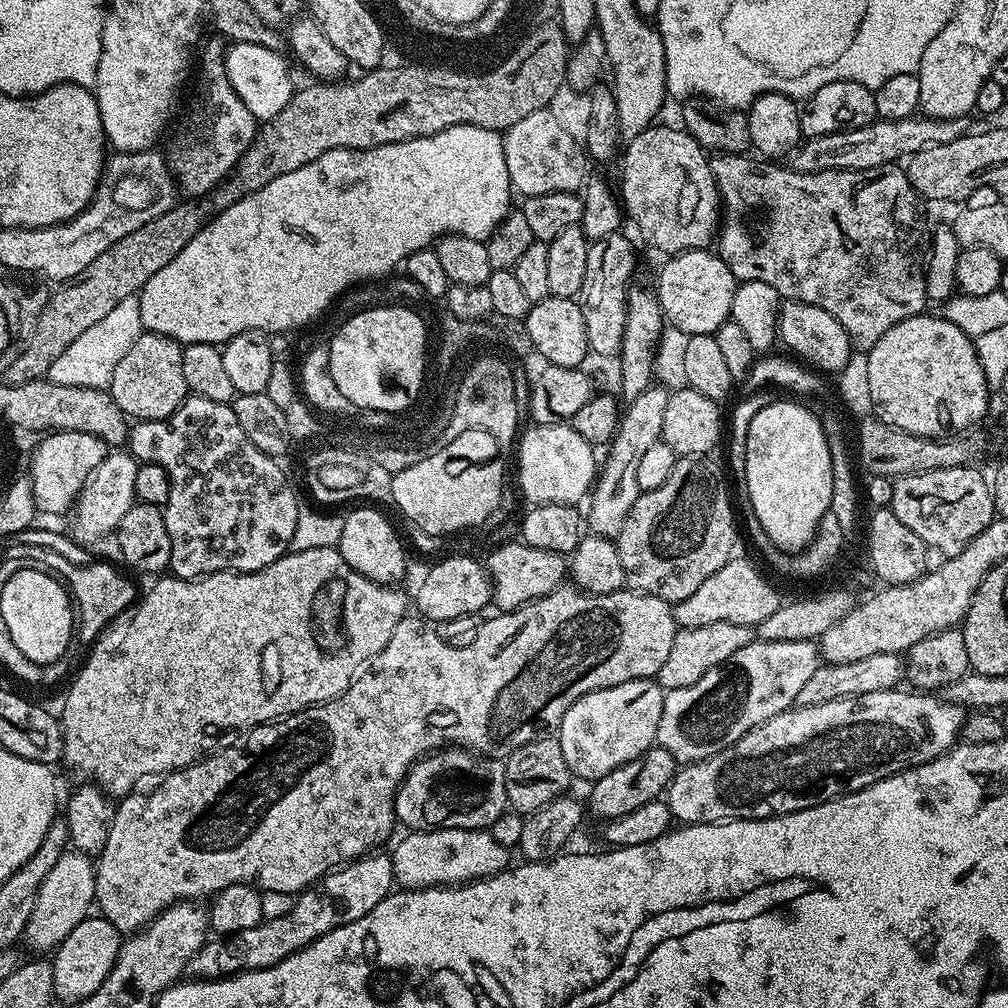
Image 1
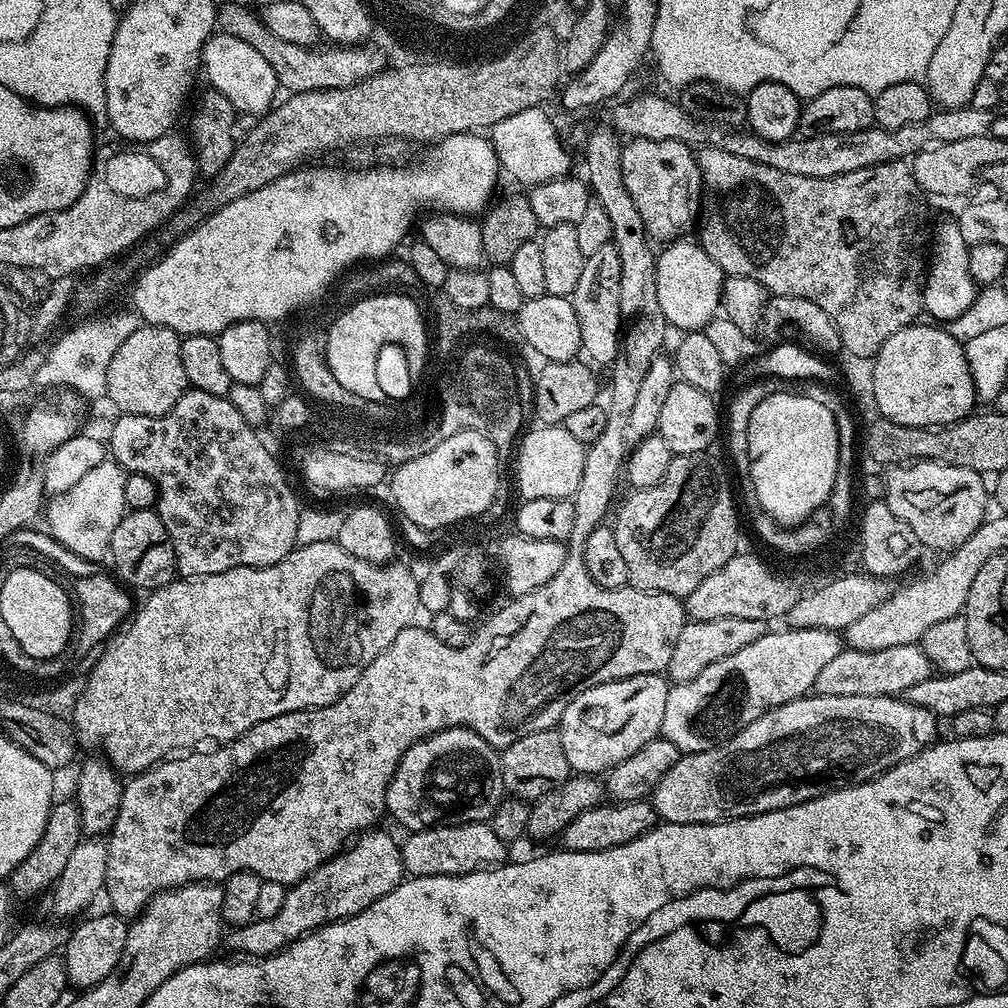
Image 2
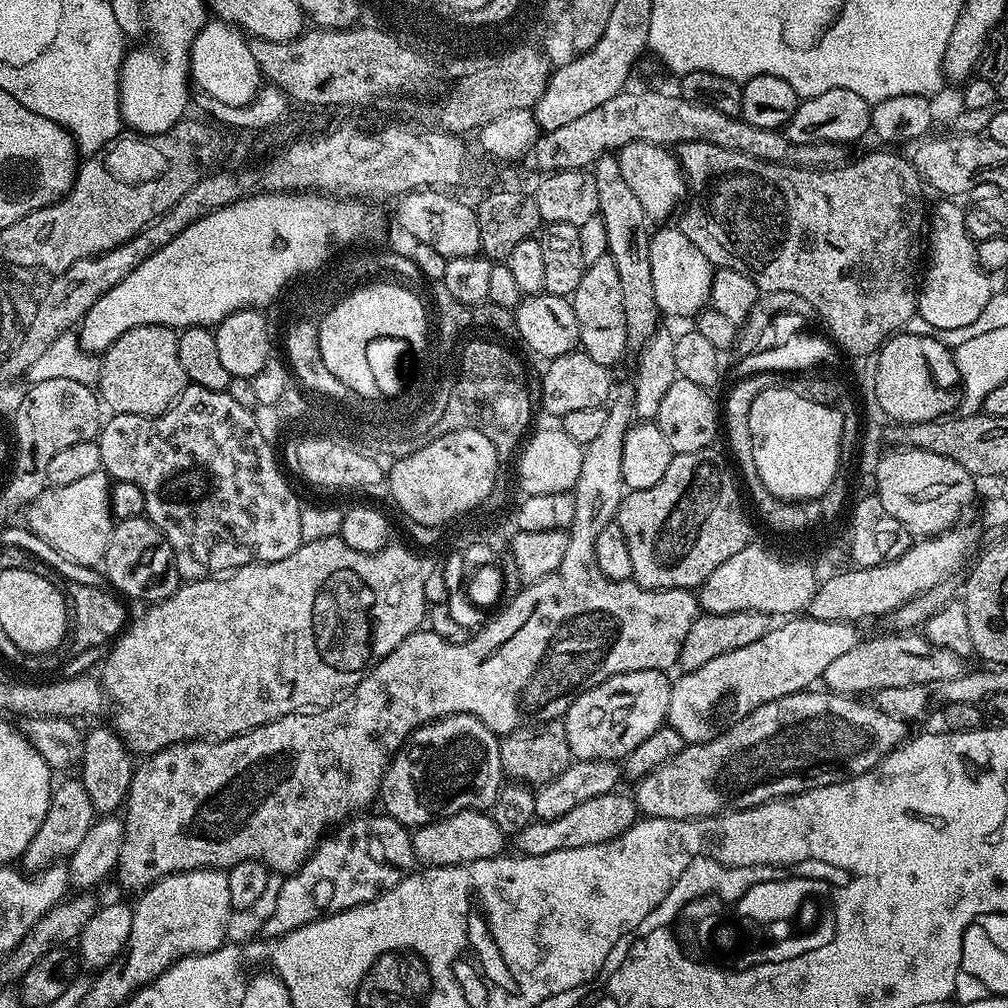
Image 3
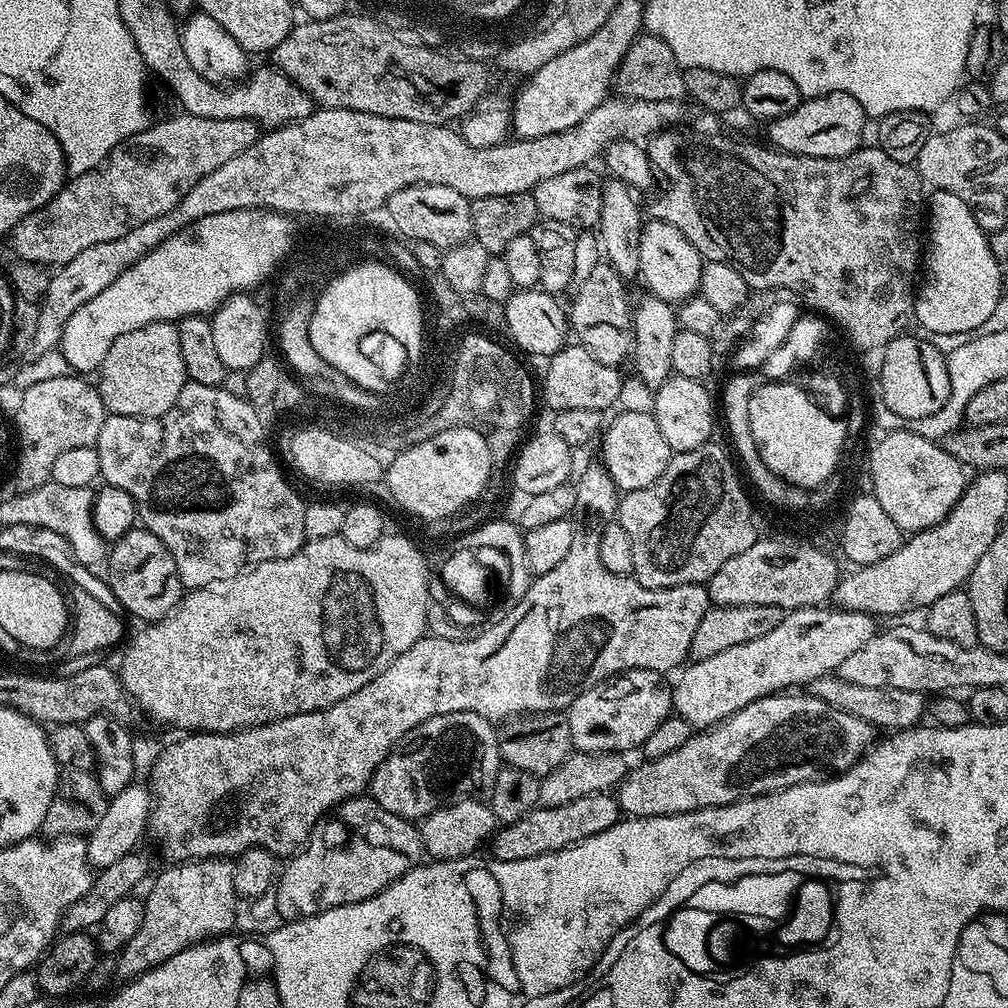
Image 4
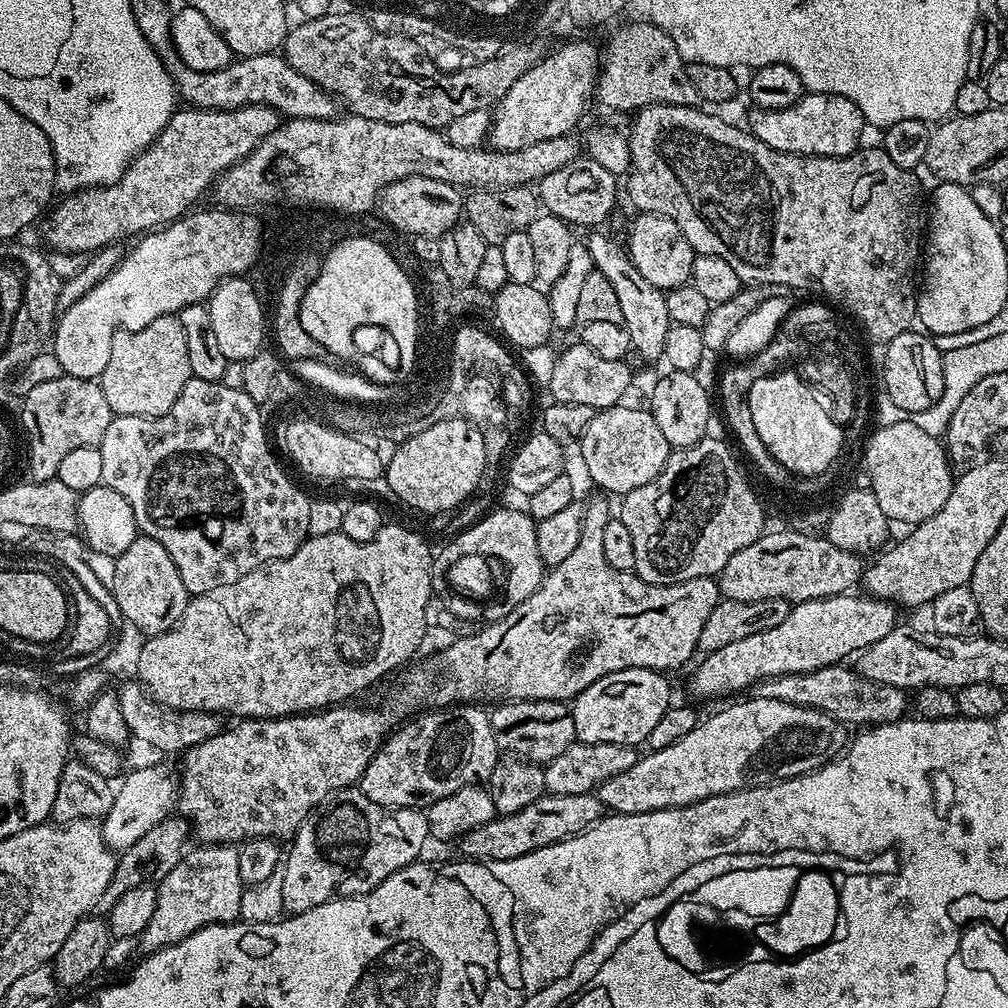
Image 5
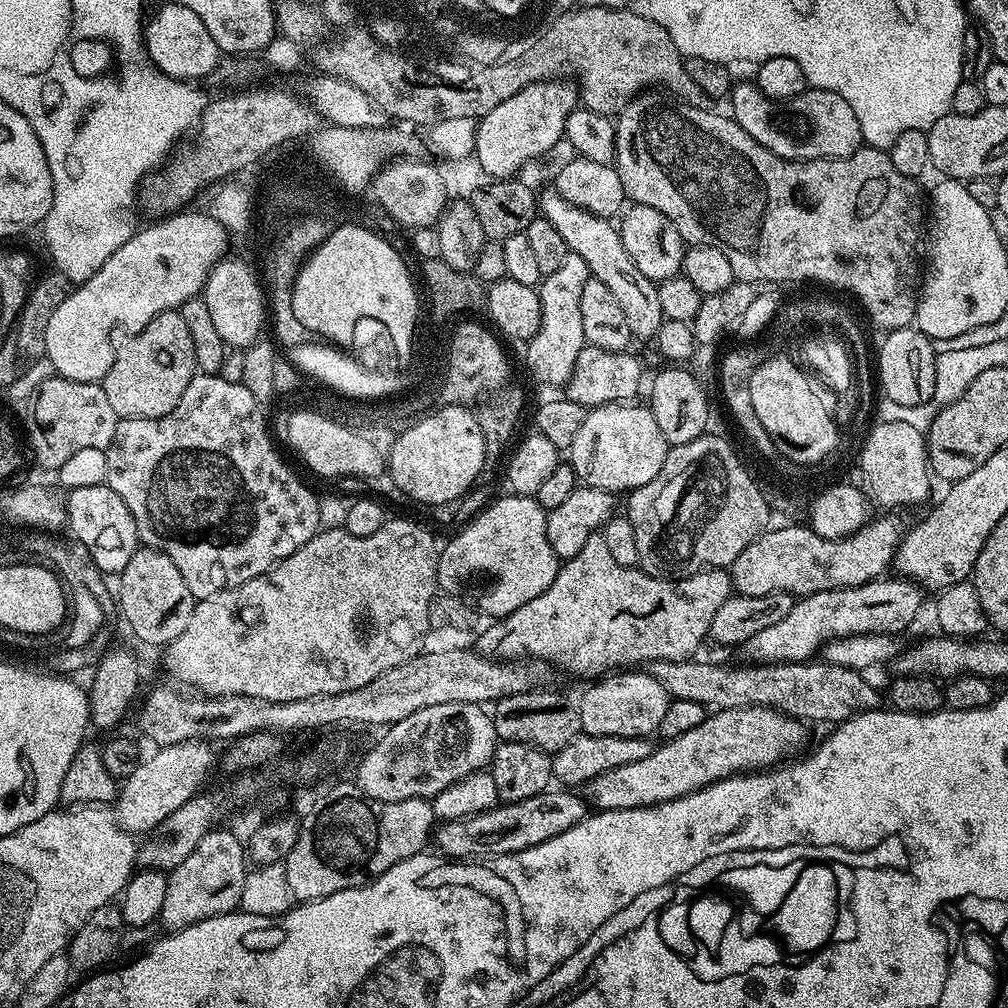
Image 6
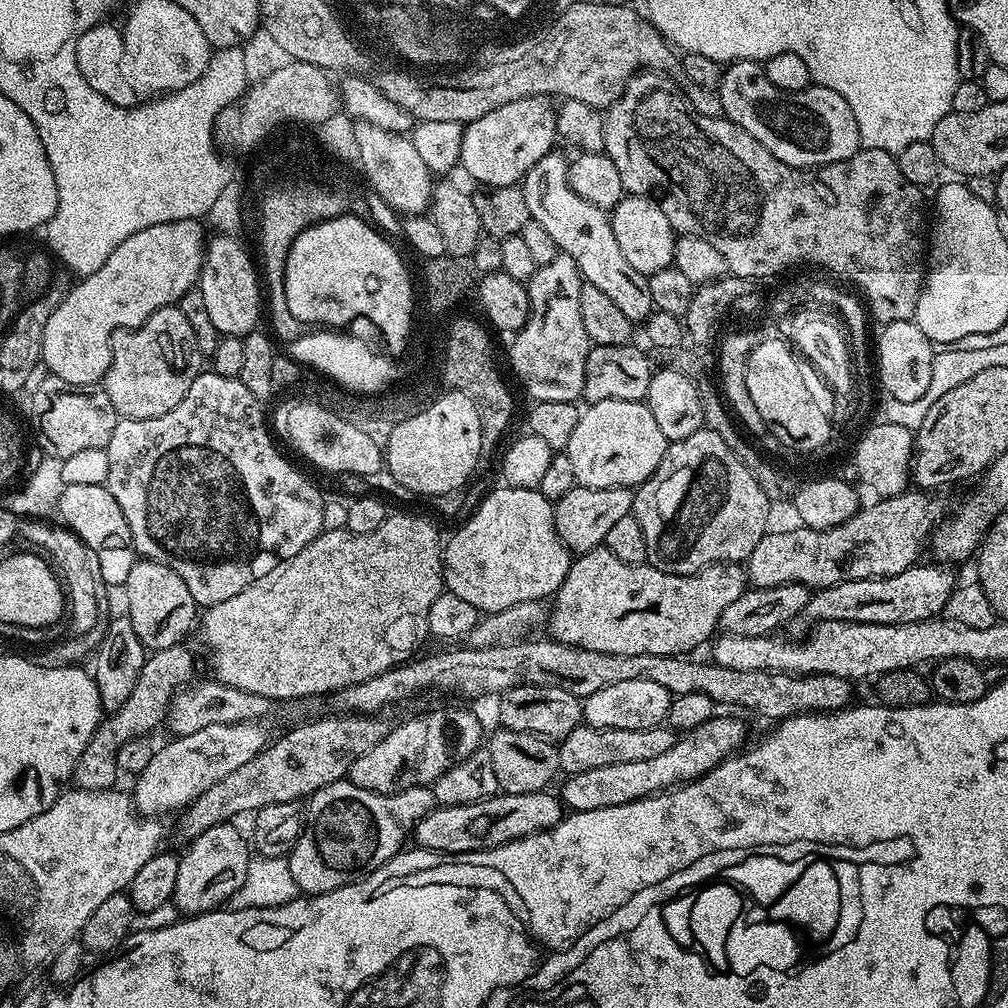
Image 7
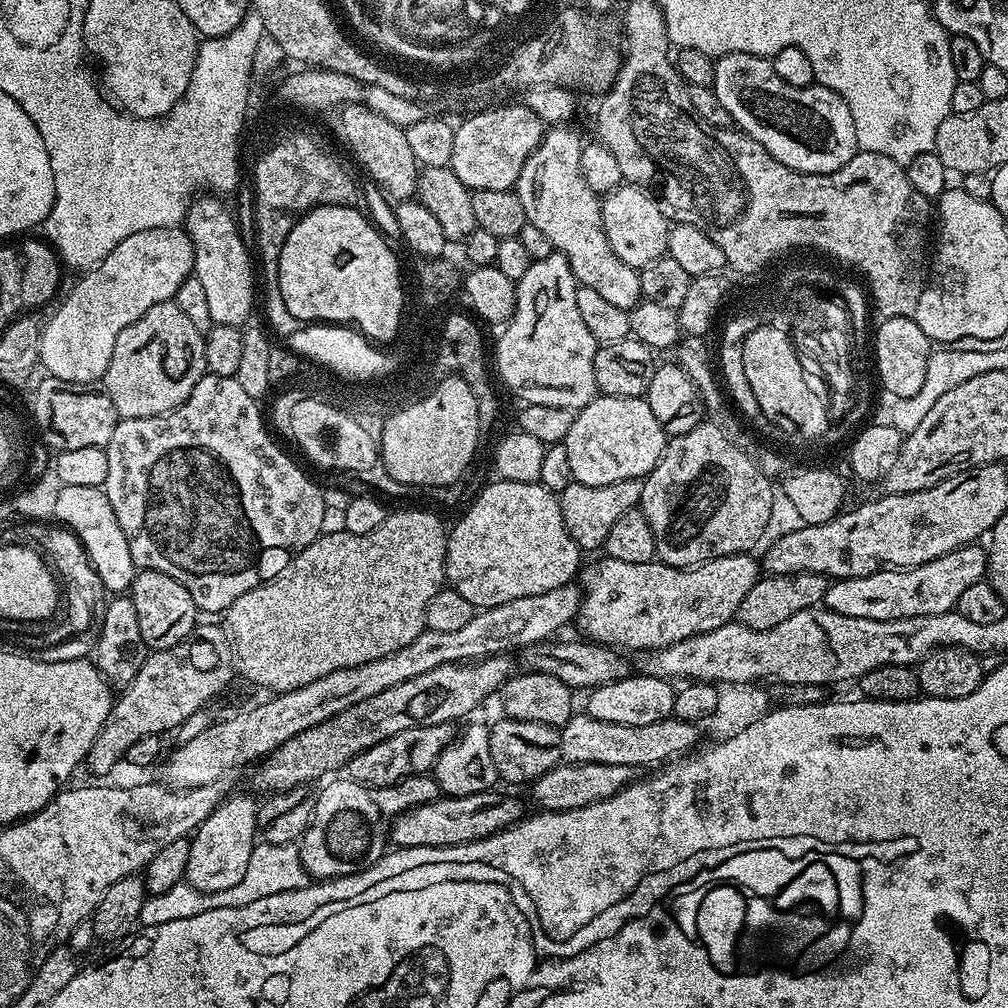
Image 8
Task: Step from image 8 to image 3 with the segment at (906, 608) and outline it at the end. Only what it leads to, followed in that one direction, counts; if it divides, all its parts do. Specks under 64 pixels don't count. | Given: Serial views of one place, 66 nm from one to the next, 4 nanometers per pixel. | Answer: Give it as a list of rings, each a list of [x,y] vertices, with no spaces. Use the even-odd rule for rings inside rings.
[[[804,614],[799,618],[785,619],[781,624],[784,624],[781,628],[780,625],[773,627],[771,632],[765,634],[768,640],[758,638],[758,642],[750,642],[750,646],[742,646],[742,650],[730,650],[730,654],[722,654],[706,662],[706,666],[698,666],[698,670],[677,675],[678,678],[672,680],[666,724],[682,734],[685,745],[710,742],[727,728],[742,722],[742,718],[758,710],[758,706],[777,700],[779,696],[789,696],[791,692],[805,691],[804,676],[808,676],[811,685],[815,685],[823,677],[826,666],[853,649],[858,641],[857,625],[847,620],[822,622]]]

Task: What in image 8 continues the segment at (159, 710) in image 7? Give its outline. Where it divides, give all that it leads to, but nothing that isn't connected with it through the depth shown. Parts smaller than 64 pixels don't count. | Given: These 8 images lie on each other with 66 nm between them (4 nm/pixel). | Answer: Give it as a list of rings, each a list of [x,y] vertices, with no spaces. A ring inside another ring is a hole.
[[[219,623],[204,624],[169,649],[153,651],[138,670],[138,678],[115,697],[110,714],[90,746],[86,768],[104,776],[123,761],[130,746],[147,735],[171,733],[190,718],[190,714],[207,709],[208,703],[234,677],[234,648]]]

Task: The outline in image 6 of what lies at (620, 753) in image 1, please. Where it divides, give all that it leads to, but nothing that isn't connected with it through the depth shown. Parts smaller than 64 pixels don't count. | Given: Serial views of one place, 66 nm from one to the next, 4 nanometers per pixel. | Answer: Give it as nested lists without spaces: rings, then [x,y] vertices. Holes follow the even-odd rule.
[[[620,670],[597,679],[578,700],[580,730],[585,736],[651,737],[659,733],[669,696],[644,670]]]

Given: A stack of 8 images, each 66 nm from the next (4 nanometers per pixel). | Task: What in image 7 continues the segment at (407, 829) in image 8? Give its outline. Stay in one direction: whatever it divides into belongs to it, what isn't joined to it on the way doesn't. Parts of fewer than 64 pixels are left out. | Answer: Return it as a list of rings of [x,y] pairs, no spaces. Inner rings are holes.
[[[545,790],[543,792],[535,792],[534,794],[500,792],[485,800],[470,802],[462,806],[446,806],[445,804],[441,804],[432,808],[430,814],[426,814],[416,823],[414,844],[415,847],[424,848],[427,852],[444,852],[445,854],[481,852],[482,850],[490,850],[491,848],[508,844],[511,840],[521,840],[527,836],[533,836],[536,832],[550,830],[554,826],[558,826],[558,822],[564,819],[565,815],[564,802],[555,791]]]

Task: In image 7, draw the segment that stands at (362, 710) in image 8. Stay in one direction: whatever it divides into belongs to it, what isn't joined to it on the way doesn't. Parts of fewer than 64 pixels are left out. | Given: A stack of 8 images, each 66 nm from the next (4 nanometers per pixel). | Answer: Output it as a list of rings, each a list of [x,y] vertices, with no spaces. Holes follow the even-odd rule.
[[[327,714],[321,720],[312,720],[309,724],[300,724],[297,728],[289,730],[285,736],[280,736],[271,741],[268,747],[261,750],[254,758],[250,758],[250,762],[245,762],[243,766],[238,766],[238,770],[234,770],[234,774],[226,774],[226,778],[222,778],[222,782],[214,782],[214,786],[210,786],[210,790],[206,790],[206,794],[202,794],[195,800],[194,803],[188,805],[183,809],[182,815],[184,816],[180,820],[180,836],[184,839],[184,842],[191,842],[197,840],[201,834],[206,830],[210,830],[210,826],[218,826],[219,824],[226,824],[235,821],[235,816],[240,816],[243,812],[248,814],[255,814],[260,808],[265,808],[271,804],[294,804],[303,801],[305,798],[310,798],[318,790],[322,790],[322,786],[330,786],[334,782],[345,779],[347,777],[350,766],[354,766],[354,761],[358,758],[362,758],[362,754],[366,754],[366,750],[370,750],[373,746],[378,746],[378,742],[382,742],[382,738],[386,738],[388,729],[390,727],[389,721],[386,722],[385,718],[380,714]]]

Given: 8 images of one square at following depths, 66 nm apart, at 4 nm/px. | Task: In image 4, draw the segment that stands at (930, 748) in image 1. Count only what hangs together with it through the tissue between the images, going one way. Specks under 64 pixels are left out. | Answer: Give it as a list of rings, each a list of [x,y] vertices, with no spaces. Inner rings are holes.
[[[769,694],[758,698],[754,702],[742,706],[742,710],[738,710],[730,718],[722,721],[721,724],[716,724],[710,729],[701,731],[699,734],[693,734],[689,740],[682,742],[682,746],[678,746],[678,750],[673,750],[670,754],[662,754],[662,758],[645,759],[643,761],[644,765],[637,772],[636,769],[629,771],[628,775],[624,777],[621,784],[615,789],[614,795],[616,801],[620,804],[621,813],[627,814],[632,818],[642,816],[673,816],[674,814],[693,812],[703,808],[717,808],[727,804],[737,804],[738,801],[749,800],[752,796],[765,796],[783,788],[798,786],[799,784],[814,782],[815,780],[826,780],[829,776],[848,772],[863,758],[864,753],[872,747],[874,743],[874,737],[872,737],[874,729],[872,725],[864,722],[862,718],[854,718],[854,714],[846,714],[846,710],[836,710],[834,706],[830,706],[826,702],[822,702],[818,698],[807,694],[801,694],[801,696],[784,695],[788,694]]]

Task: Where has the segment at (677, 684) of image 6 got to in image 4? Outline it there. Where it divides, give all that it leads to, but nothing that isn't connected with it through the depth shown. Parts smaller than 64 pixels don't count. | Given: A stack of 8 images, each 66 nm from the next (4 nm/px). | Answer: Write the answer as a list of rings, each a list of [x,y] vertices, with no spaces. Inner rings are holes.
[[[837,674],[813,680],[807,685],[806,692],[807,695],[834,706],[836,710],[846,710],[846,714],[854,714],[854,718],[862,718],[864,722],[872,725],[873,729],[888,728],[884,730],[889,733],[915,728],[926,716],[926,696],[923,692],[892,689],[890,686],[858,686],[857,683],[844,681]]]

